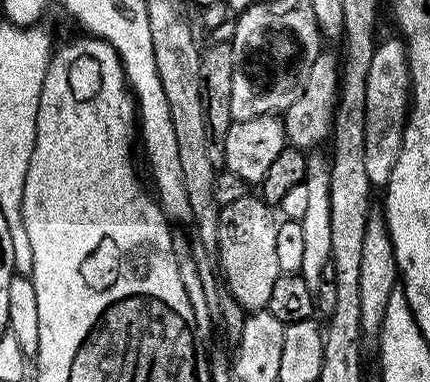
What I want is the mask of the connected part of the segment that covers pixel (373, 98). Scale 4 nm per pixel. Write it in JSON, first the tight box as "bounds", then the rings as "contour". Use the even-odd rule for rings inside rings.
{"bounds":[366,37,412,187],"contour":[[[399,37],[377,45],[366,76],[366,176],[373,187],[387,187],[394,164],[404,149],[404,123],[412,101],[412,77],[407,45]]]}

